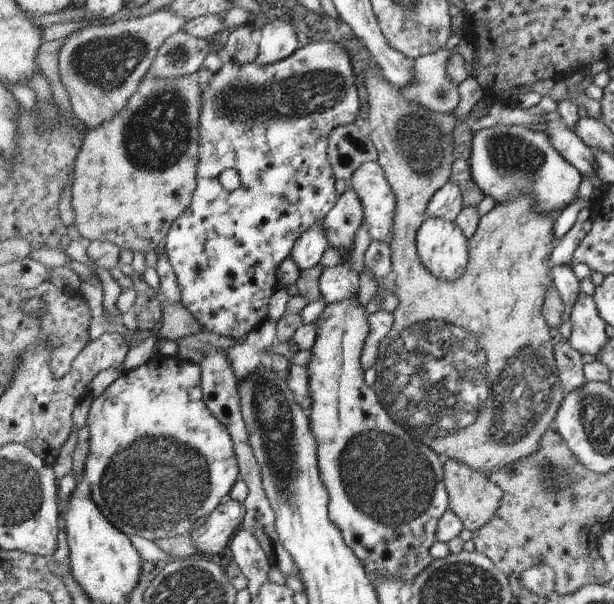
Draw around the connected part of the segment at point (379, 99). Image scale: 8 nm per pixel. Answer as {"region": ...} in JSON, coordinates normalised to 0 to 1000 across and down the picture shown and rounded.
{"region":[[[606,111],[601,116],[594,116],[594,146],[598,147],[598,166],[601,167],[601,185],[598,185],[598,199],[596,202],[601,204],[604,210],[604,222],[603,230],[607,233],[611,245],[616,252],[616,270],[619,272],[621,278],[625,278],[627,295],[634,300],[634,308],[640,313],[640,321],[645,325],[645,344],[640,348],[640,394],[637,394],[635,412],[637,412],[637,442],[634,444],[632,450],[635,457],[643,460],[645,467],[645,488],[650,495],[648,507],[640,513],[642,533],[638,536],[637,546],[632,550],[632,555],[625,561],[624,575],[621,584],[616,588],[614,599],[609,603],[609,611],[612,613],[612,634],[606,637],[607,646],[611,646],[614,656],[619,659],[619,666],[625,671],[625,675],[632,680],[632,685],[648,704],[655,704],[668,719],[671,719],[676,725],[682,725],[689,733],[699,735],[699,742],[705,742],[705,748],[715,752],[715,755],[725,755],[721,762],[744,762],[744,765],[754,765],[754,768],[761,768],[767,778],[774,778],[774,781],[790,783],[793,780],[800,780],[801,783],[816,778],[821,772],[826,772],[832,767],[840,767],[845,760],[855,758],[866,758],[868,752],[875,748],[879,742],[881,722],[886,722],[888,715],[891,715],[893,709],[901,705],[904,689],[907,682],[914,675],[914,669],[920,662],[920,656],[925,656],[927,649],[920,649],[917,646],[917,636],[914,636],[914,623],[910,623],[910,613],[907,613],[907,593],[904,593],[904,570],[907,570],[907,550],[901,550],[901,543],[894,540],[894,531],[888,530],[884,510],[888,500],[888,480],[894,477],[894,474],[902,474],[901,470],[901,417],[907,417],[907,391],[901,391],[901,368],[906,364],[906,358],[901,354],[881,354],[881,351],[875,351],[871,348],[871,328],[868,325],[862,325],[862,321],[849,321],[849,325],[842,325],[842,328],[836,328],[836,331],[826,331],[826,334],[813,334],[808,338],[805,344],[793,351],[787,359],[782,361],[779,376],[775,384],[770,387],[770,394],[764,397],[764,407],[770,411],[770,414],[764,414],[764,437],[761,440],[761,447],[756,450],[756,455],[751,457],[748,464],[741,464],[741,467],[725,467],[725,464],[712,464],[692,439],[686,434],[684,419],[678,409],[678,389],[682,387],[684,376],[689,374],[692,361],[692,351],[695,351],[695,344],[699,339],[699,331],[704,331],[704,326],[710,321],[712,316],[717,315],[718,310],[725,308],[725,303],[730,301],[731,291],[736,291],[736,276],[741,268],[744,268],[744,219],[749,222],[757,219],[757,209],[761,205],[761,199],[751,199],[751,195],[741,195],[741,189],[738,185],[728,185],[728,189],[718,189],[713,185],[705,185],[705,182],[695,182],[695,179],[689,179],[686,172],[676,172],[676,169],[666,169],[663,162],[656,162],[656,156],[653,156],[651,149],[643,149],[635,136],[625,127],[625,123],[621,123],[621,114]]]}

